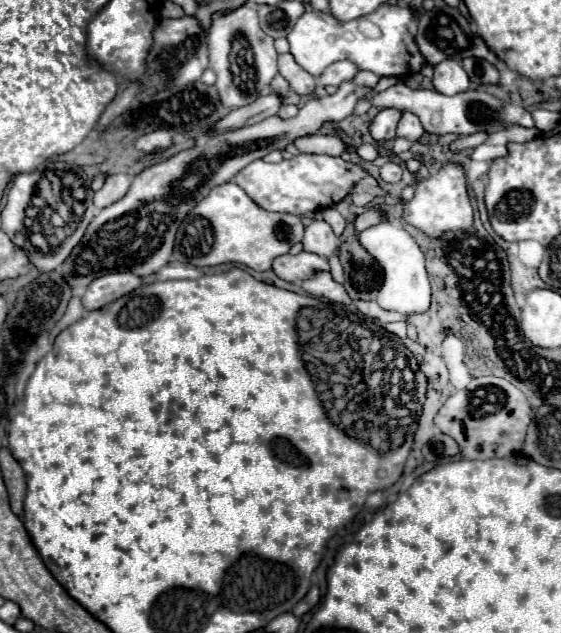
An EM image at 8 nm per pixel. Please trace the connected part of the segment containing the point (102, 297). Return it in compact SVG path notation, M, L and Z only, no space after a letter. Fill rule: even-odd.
M117 271L117 273L109 273L103 277L97 277L85 291L83 295L83 305L87 311L93 309L101 309L107 303L135 291L137 287L141 287L141 277L133 275L131 271Z

